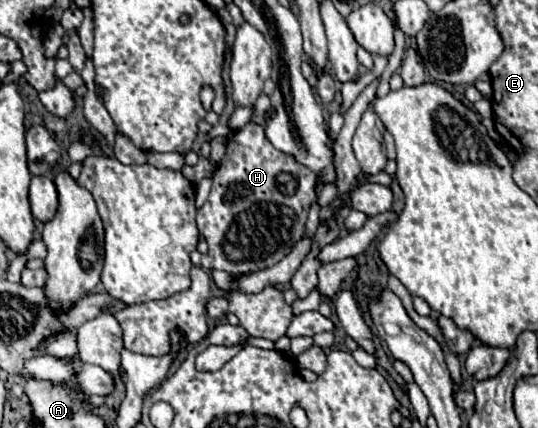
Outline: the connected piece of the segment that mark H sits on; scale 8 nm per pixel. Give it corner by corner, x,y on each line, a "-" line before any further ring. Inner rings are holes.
245,125
227,141
227,153
213,173
211,195
197,211
197,227
207,241
201,267
207,271
223,269
235,275
273,267
303,237
313,199
313,171
305,171
291,155
277,151
265,139
263,125

